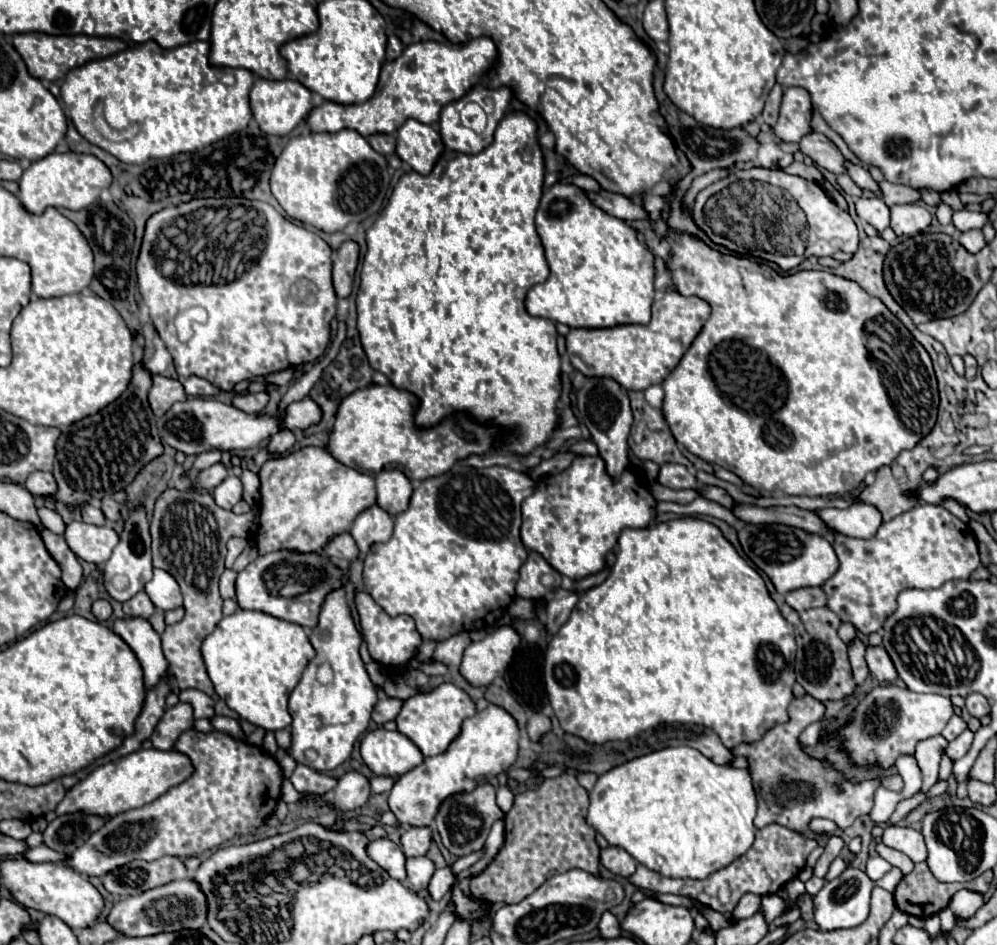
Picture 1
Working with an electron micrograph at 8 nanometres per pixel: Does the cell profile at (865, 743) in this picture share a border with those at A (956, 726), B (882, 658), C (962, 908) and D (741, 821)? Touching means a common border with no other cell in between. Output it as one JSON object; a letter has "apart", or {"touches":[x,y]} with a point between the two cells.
{"A":{"touches":[947,722]},"B":{"touches":[884,683]},"C":"apart","D":"apart"}

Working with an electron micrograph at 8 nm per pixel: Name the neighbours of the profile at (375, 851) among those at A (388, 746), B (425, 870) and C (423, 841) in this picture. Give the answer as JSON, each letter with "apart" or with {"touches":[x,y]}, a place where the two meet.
{"A":"apart","B":{"touches":[406,871]},"C":{"touches":[403,852]}}

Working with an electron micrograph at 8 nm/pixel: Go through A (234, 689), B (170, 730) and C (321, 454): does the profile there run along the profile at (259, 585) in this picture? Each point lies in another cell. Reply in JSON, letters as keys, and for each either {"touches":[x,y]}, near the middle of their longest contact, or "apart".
{"A":{"touches":[275,616]},"B":"apart","C":{"touches":[291,549]}}

